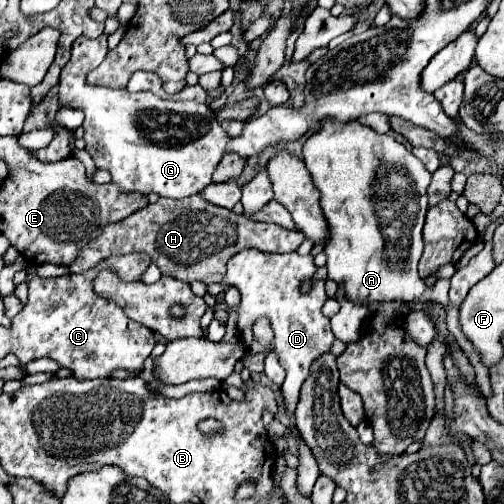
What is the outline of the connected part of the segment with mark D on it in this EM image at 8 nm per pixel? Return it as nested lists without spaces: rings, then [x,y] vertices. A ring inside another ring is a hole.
[[[244,249],[244,251],[240,251],[238,255],[234,255],[228,261],[228,271],[226,271],[226,277],[224,277],[224,285],[228,283],[228,285],[236,287],[240,291],[240,295],[242,295],[242,301],[238,305],[236,327],[238,327],[238,337],[246,345],[246,351],[248,353],[260,353],[264,349],[252,337],[252,325],[254,325],[254,321],[258,317],[268,317],[270,323],[272,323],[272,329],[276,333],[276,337],[274,337],[274,353],[278,355],[278,361],[280,361],[280,365],[286,371],[286,381],[282,385],[282,395],[284,395],[284,407],[286,407],[288,417],[290,417],[290,425],[288,427],[296,427],[296,423],[294,423],[296,401],[300,397],[302,383],[308,379],[312,361],[316,361],[316,357],[322,357],[324,353],[328,353],[332,349],[332,343],[334,343],[334,335],[330,331],[330,319],[322,315],[322,305],[328,299],[326,297],[326,291],[324,291],[324,281],[312,281],[314,273],[316,273],[316,267],[314,267],[314,261],[310,257],[300,257],[298,253],[278,255],[278,253],[260,253],[256,249]],[[302,281],[312,281],[312,285],[310,285],[310,289],[306,293],[300,293]]]

